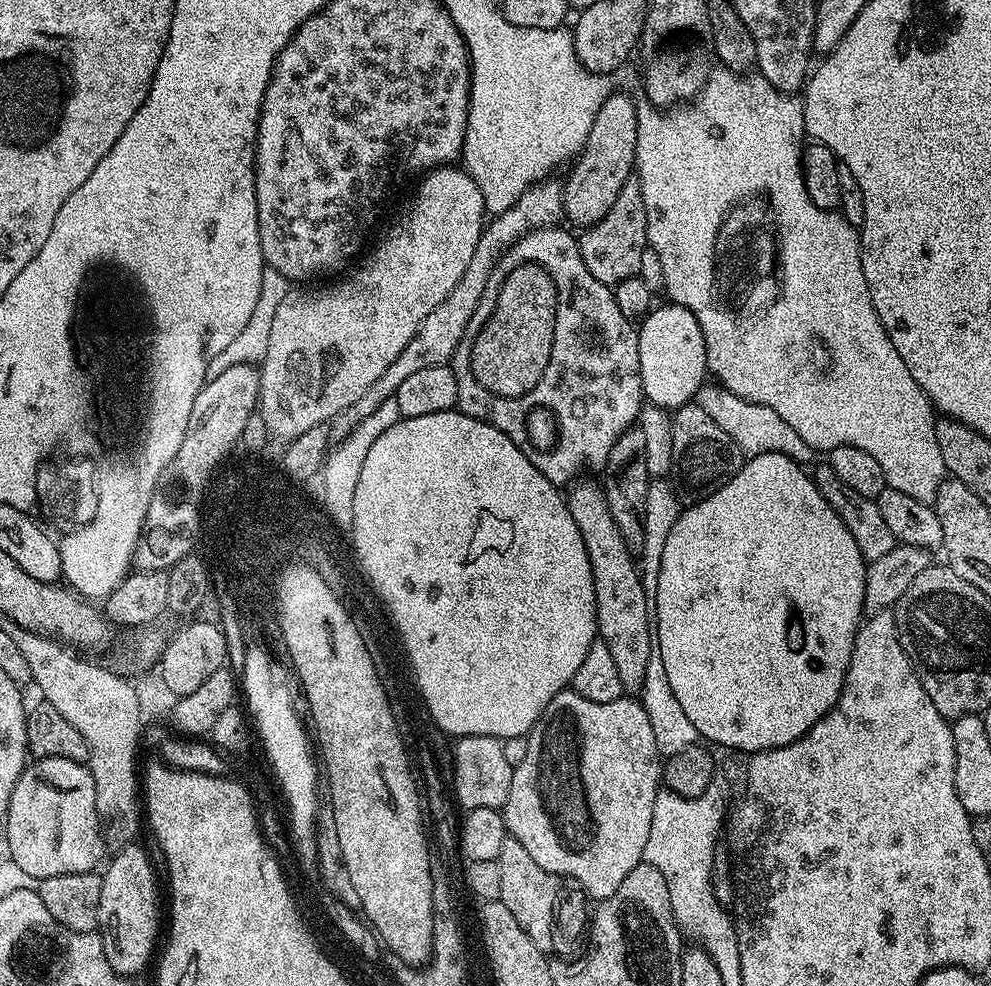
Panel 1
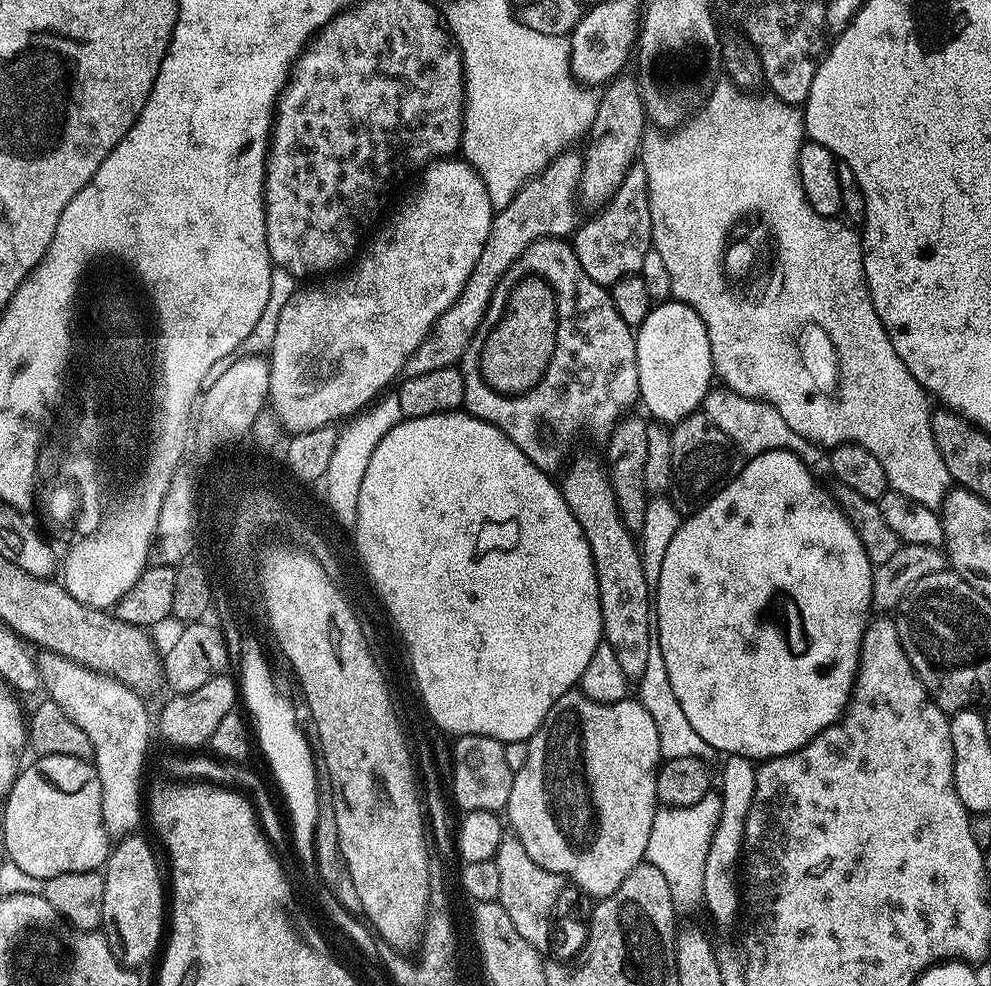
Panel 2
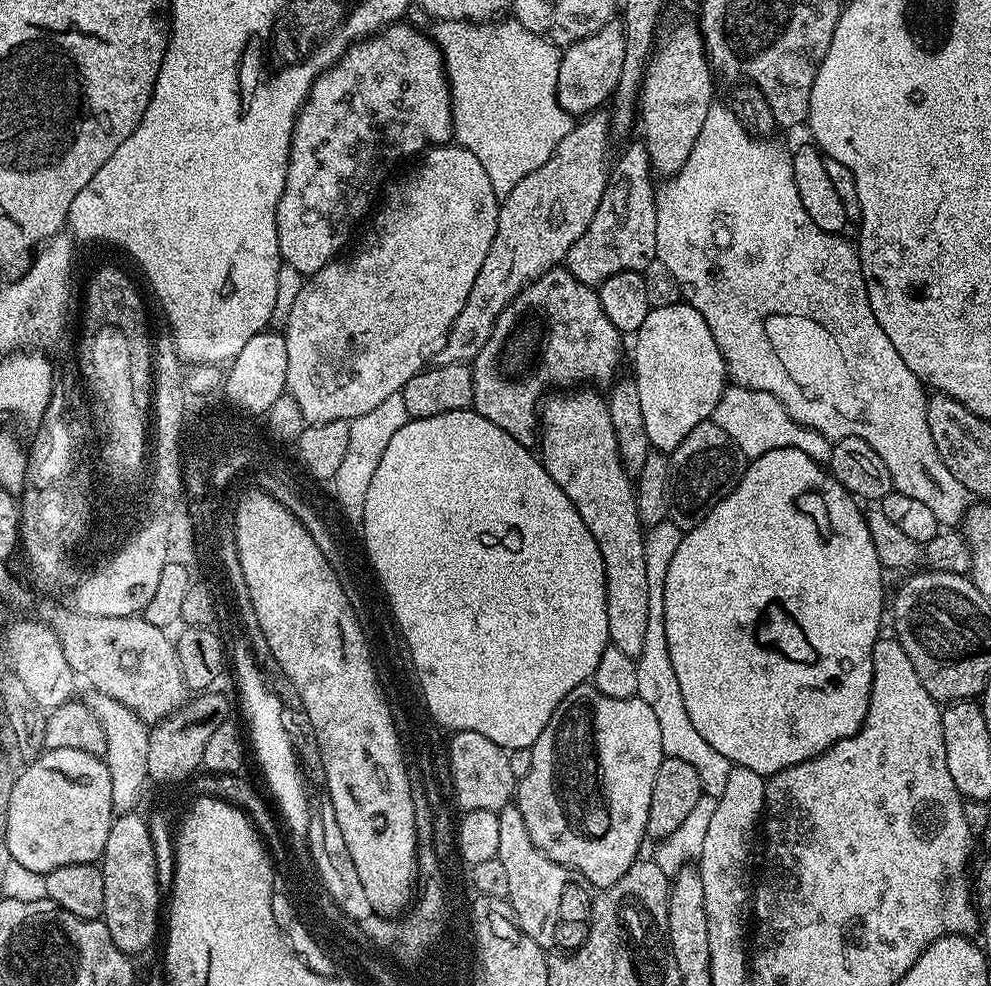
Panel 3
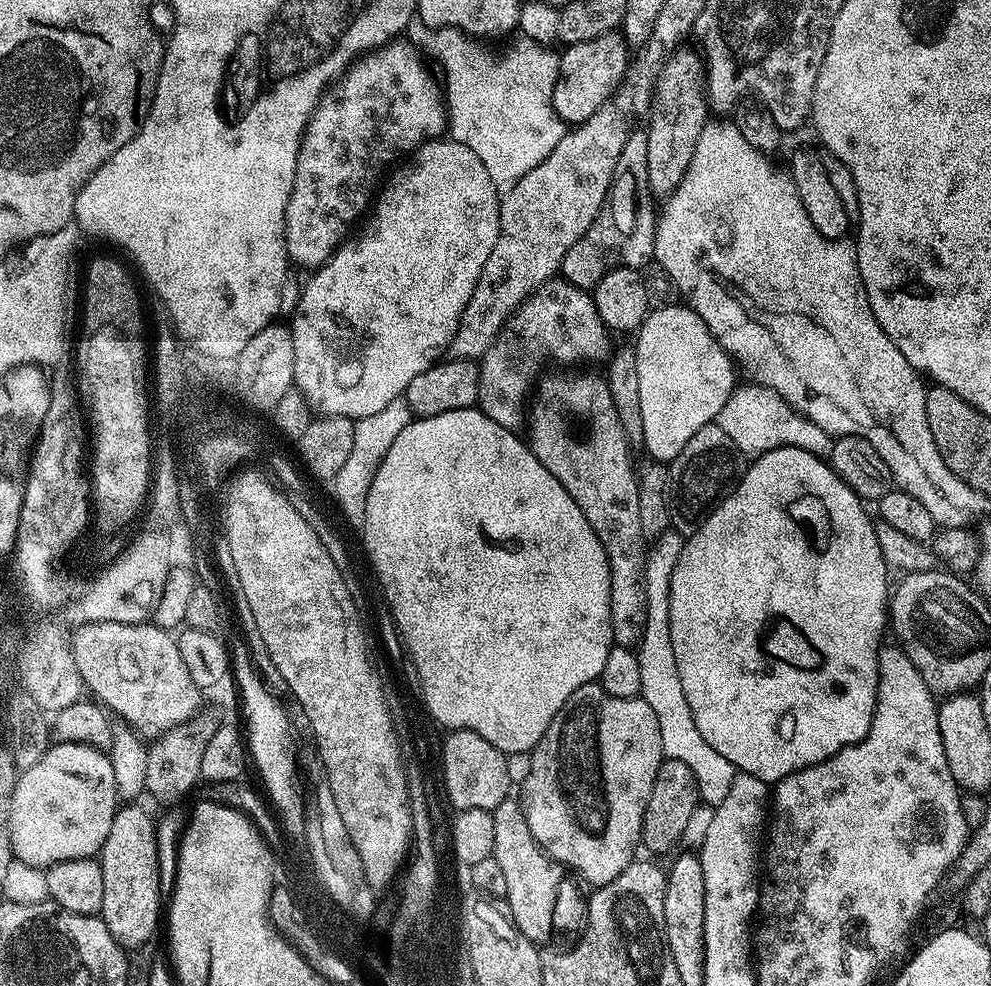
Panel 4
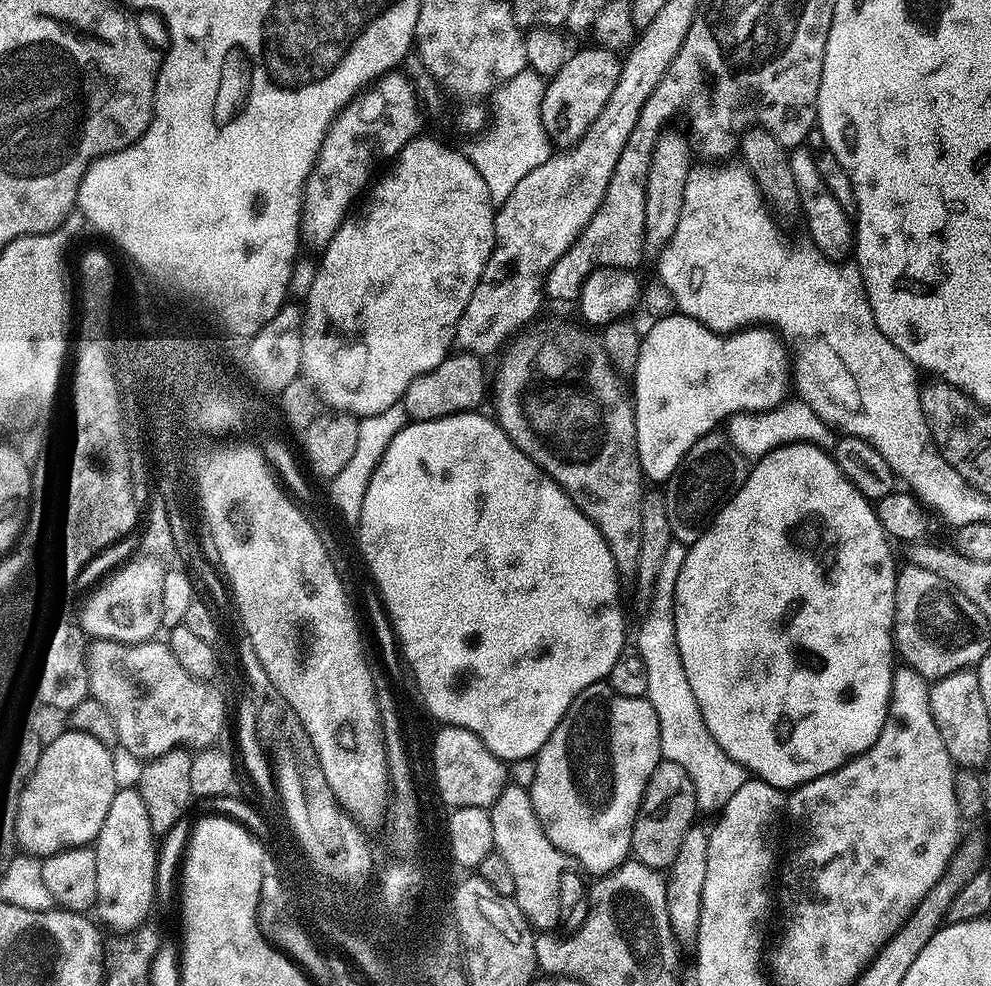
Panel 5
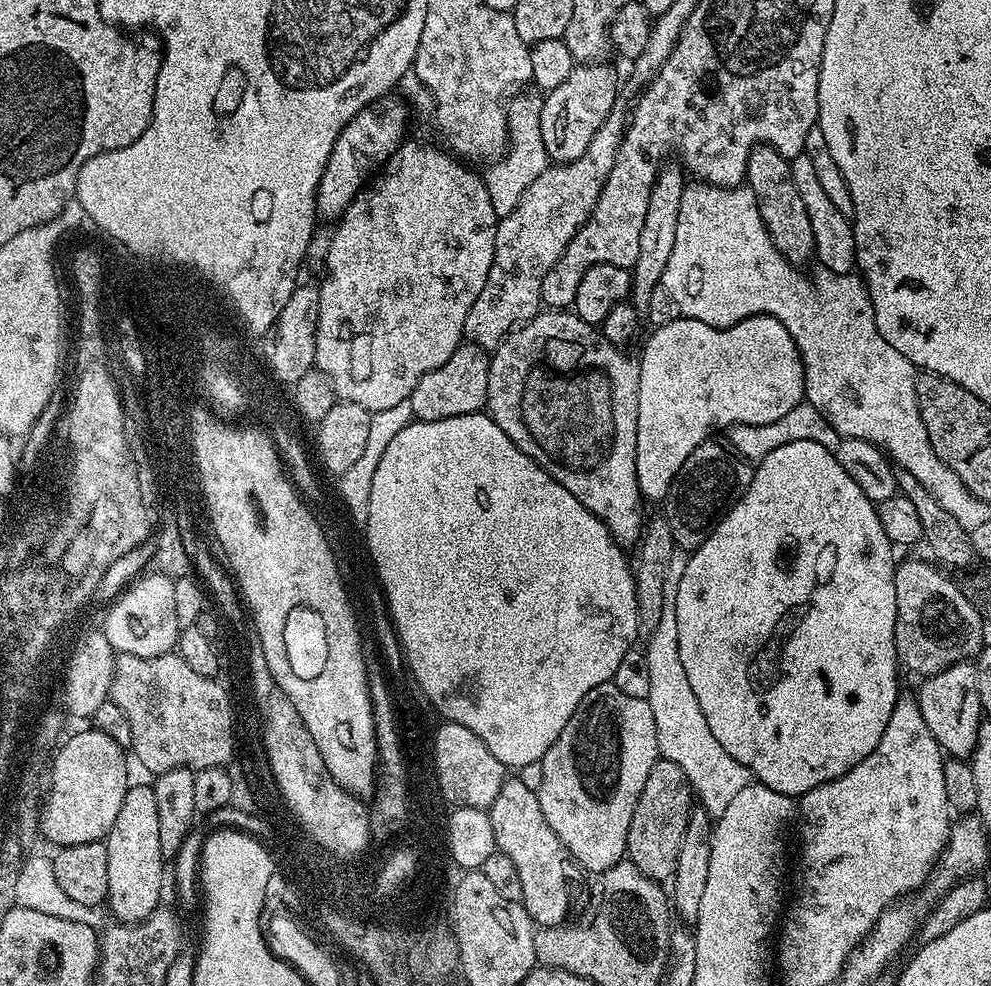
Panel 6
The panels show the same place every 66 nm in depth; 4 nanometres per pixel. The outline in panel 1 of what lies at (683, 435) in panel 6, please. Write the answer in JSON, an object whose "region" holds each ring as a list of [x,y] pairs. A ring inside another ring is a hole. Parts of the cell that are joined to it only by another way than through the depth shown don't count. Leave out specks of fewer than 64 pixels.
{"region":[[[664,302],[661,308],[660,305],[653,307],[643,317],[638,331],[640,377],[647,403],[667,410],[677,410],[684,404],[693,403],[696,393],[706,382],[708,372],[706,342],[702,338],[698,318],[680,304]]]}

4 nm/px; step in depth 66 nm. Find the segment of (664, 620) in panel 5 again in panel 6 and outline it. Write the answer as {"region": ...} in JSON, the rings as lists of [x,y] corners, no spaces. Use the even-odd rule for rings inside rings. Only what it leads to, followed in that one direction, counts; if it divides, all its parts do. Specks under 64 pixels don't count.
{"region":[[[675,547],[666,568],[665,601],[658,626],[651,630],[647,637],[648,648],[643,649],[646,662],[650,666],[650,694],[647,701],[650,710],[654,710],[654,726],[658,730],[658,750],[663,759],[674,762],[674,766],[682,766],[688,784],[692,787],[695,799],[704,807],[708,815],[715,818],[721,816],[730,806],[732,799],[746,786],[753,783],[754,777],[746,766],[742,766],[726,749],[722,742],[710,734],[710,725],[706,723],[706,714],[702,714],[702,706],[698,706],[698,698],[694,698],[694,689],[686,678],[686,669],[682,666],[682,654],[678,654],[678,618],[676,599],[678,582],[682,582],[682,573],[686,571],[689,553]]]}

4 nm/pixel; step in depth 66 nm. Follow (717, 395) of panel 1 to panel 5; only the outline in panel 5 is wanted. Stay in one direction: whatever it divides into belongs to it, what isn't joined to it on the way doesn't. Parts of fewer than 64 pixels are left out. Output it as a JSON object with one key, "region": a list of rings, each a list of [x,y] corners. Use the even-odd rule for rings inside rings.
{"region":[[[799,398],[785,399],[783,404],[764,411],[735,412],[726,421],[726,435],[728,441],[746,458],[759,458],[787,444],[812,444],[815,448],[832,450],[838,439],[831,426],[818,418],[808,403]]]}

